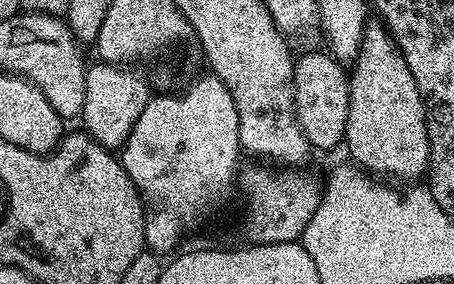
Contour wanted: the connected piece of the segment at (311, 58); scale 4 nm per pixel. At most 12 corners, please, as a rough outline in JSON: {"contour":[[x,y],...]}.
{"contour":[[313,50],[293,67],[295,110],[310,147],[345,140],[349,74]]}

